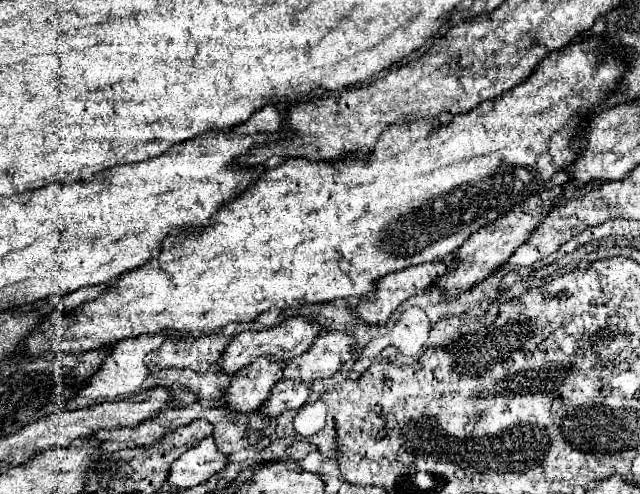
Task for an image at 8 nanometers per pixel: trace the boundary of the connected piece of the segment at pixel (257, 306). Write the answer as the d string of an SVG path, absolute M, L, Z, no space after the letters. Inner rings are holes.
M600 37L594 39L586 39L582 43L570 43L564 51L552 53L548 55L532 73L532 77L528 77L524 83L512 87L510 91L482 101L478 107L474 107L468 113L460 113L456 115L448 125L440 125L438 121L432 119L412 119L412 121L404 121L400 125L392 125L388 127L378 143L376 149L372 151L372 155L368 157L368 161L362 159L354 159L348 157L344 161L336 161L336 163L326 163L326 161L304 161L304 159L286 159L284 163L266 169L260 179L248 187L240 197L236 197L234 201L226 203L220 213L214 213L214 217L208 221L208 225L204 229L192 229L192 227L182 227L182 229L174 229L168 233L168 237L164 239L164 245L158 253L158 259L150 259L148 263L136 267L130 273L124 273L116 283L108 285L108 289L104 293L100 293L96 299L88 299L82 305L74 307L72 311L64 311L64 309L56 309L52 311L48 317L44 317L28 337L24 337L24 341L20 341L20 347L16 349L18 355L28 355L28 357L52 357L56 353L84 353L84 351L92 351L92 349L102 349L106 345L116 345L122 339L130 339L130 337L140 337L140 335L156 335L156 333L164 333L166 337L178 337L178 333L184 333L184 337L188 335L208 335L214 331L224 329L228 323L240 323L240 321L254 321L256 315L260 315L262 311L276 307L276 309L288 309L294 305L304 305L304 303L326 303L326 301L334 301L334 299L350 299L350 297L362 297L366 293L370 293L374 289L374 281L378 281L380 277L406 269L410 265L420 265L420 263L432 263L432 261L440 261L444 259L448 253L452 253L454 249L458 249L468 237L470 233L474 233L476 229L492 223L496 217L504 215L508 209L512 209L514 205L526 201L530 195L538 193L538 187L542 187L548 179L552 179L554 173L562 171L564 165L568 165L568 161L572 161L572 157L576 157L576 153L580 153L580 141L576 141L576 133L580 133L580 121L584 121L584 113L588 113L592 107L600 105L604 101L604 97L612 95L616 85L618 85L618 77L624 73L624 63L620 61L620 57L614 57L610 49L606 49L606 45L602 43Z

